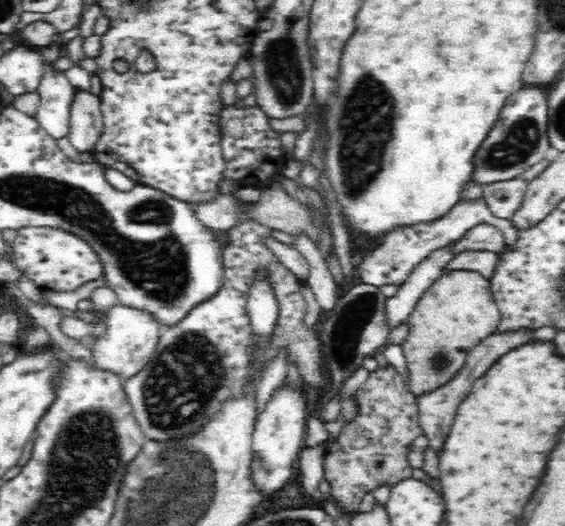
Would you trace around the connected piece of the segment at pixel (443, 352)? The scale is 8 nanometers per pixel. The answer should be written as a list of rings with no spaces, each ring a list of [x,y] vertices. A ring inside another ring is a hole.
[[[466,269],[448,270],[424,294],[412,310],[408,320],[408,336],[402,343],[402,349],[408,359],[412,394],[424,394],[447,384],[464,366],[469,353],[482,341],[497,333],[502,315],[491,290],[488,277],[476,271]]]

